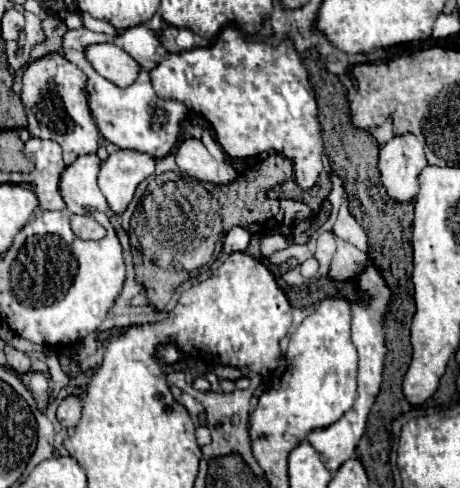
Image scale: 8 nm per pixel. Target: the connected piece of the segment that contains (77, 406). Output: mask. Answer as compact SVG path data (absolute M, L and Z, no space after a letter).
M76 390L74 394L70 394L68 398L62 400L62 404L58 406L56 418L58 418L58 422L60 422L64 428L72 430L72 428L76 428L76 424L80 422L80 416L82 416L82 400L78 398L78 390Z

